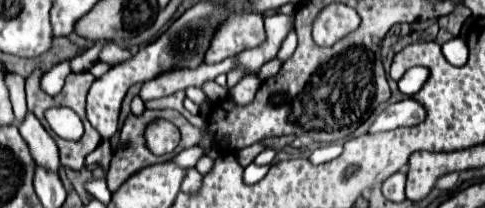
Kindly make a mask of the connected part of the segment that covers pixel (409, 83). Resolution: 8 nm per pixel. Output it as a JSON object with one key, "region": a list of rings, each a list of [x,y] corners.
{"region":[[[410,68],[402,78],[400,78],[400,82],[398,82],[398,88],[400,88],[400,92],[402,94],[406,94],[406,96],[414,96],[420,88],[422,88],[422,84],[426,82],[426,78],[428,78],[428,70],[426,68]]]}

